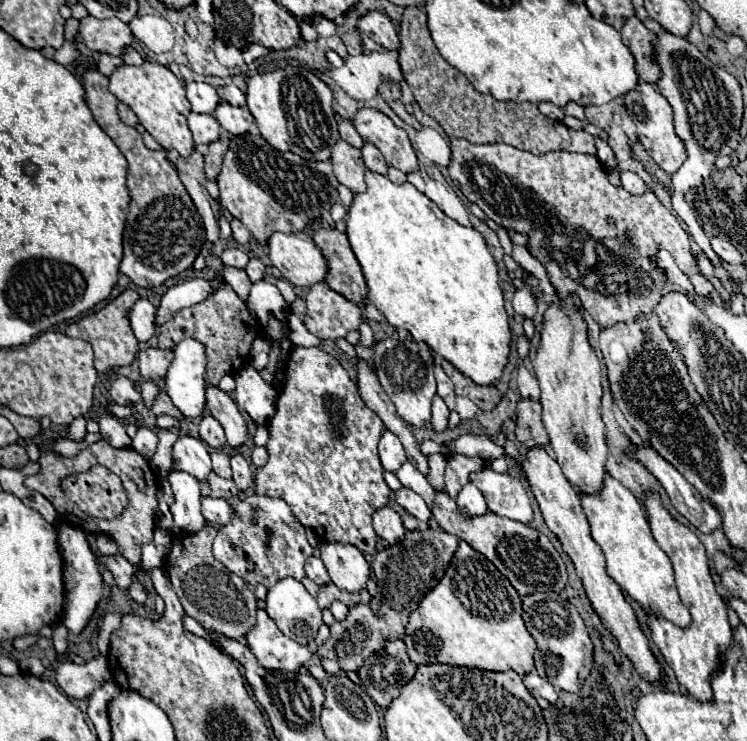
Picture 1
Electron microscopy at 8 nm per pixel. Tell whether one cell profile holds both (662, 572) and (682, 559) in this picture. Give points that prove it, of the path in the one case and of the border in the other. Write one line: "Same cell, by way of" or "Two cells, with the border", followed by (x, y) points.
Two cells, with the border (647, 517), (658, 546), (666, 552), (668, 558), (672, 561), (675, 583), (681, 601), (688, 608), (692, 618)

